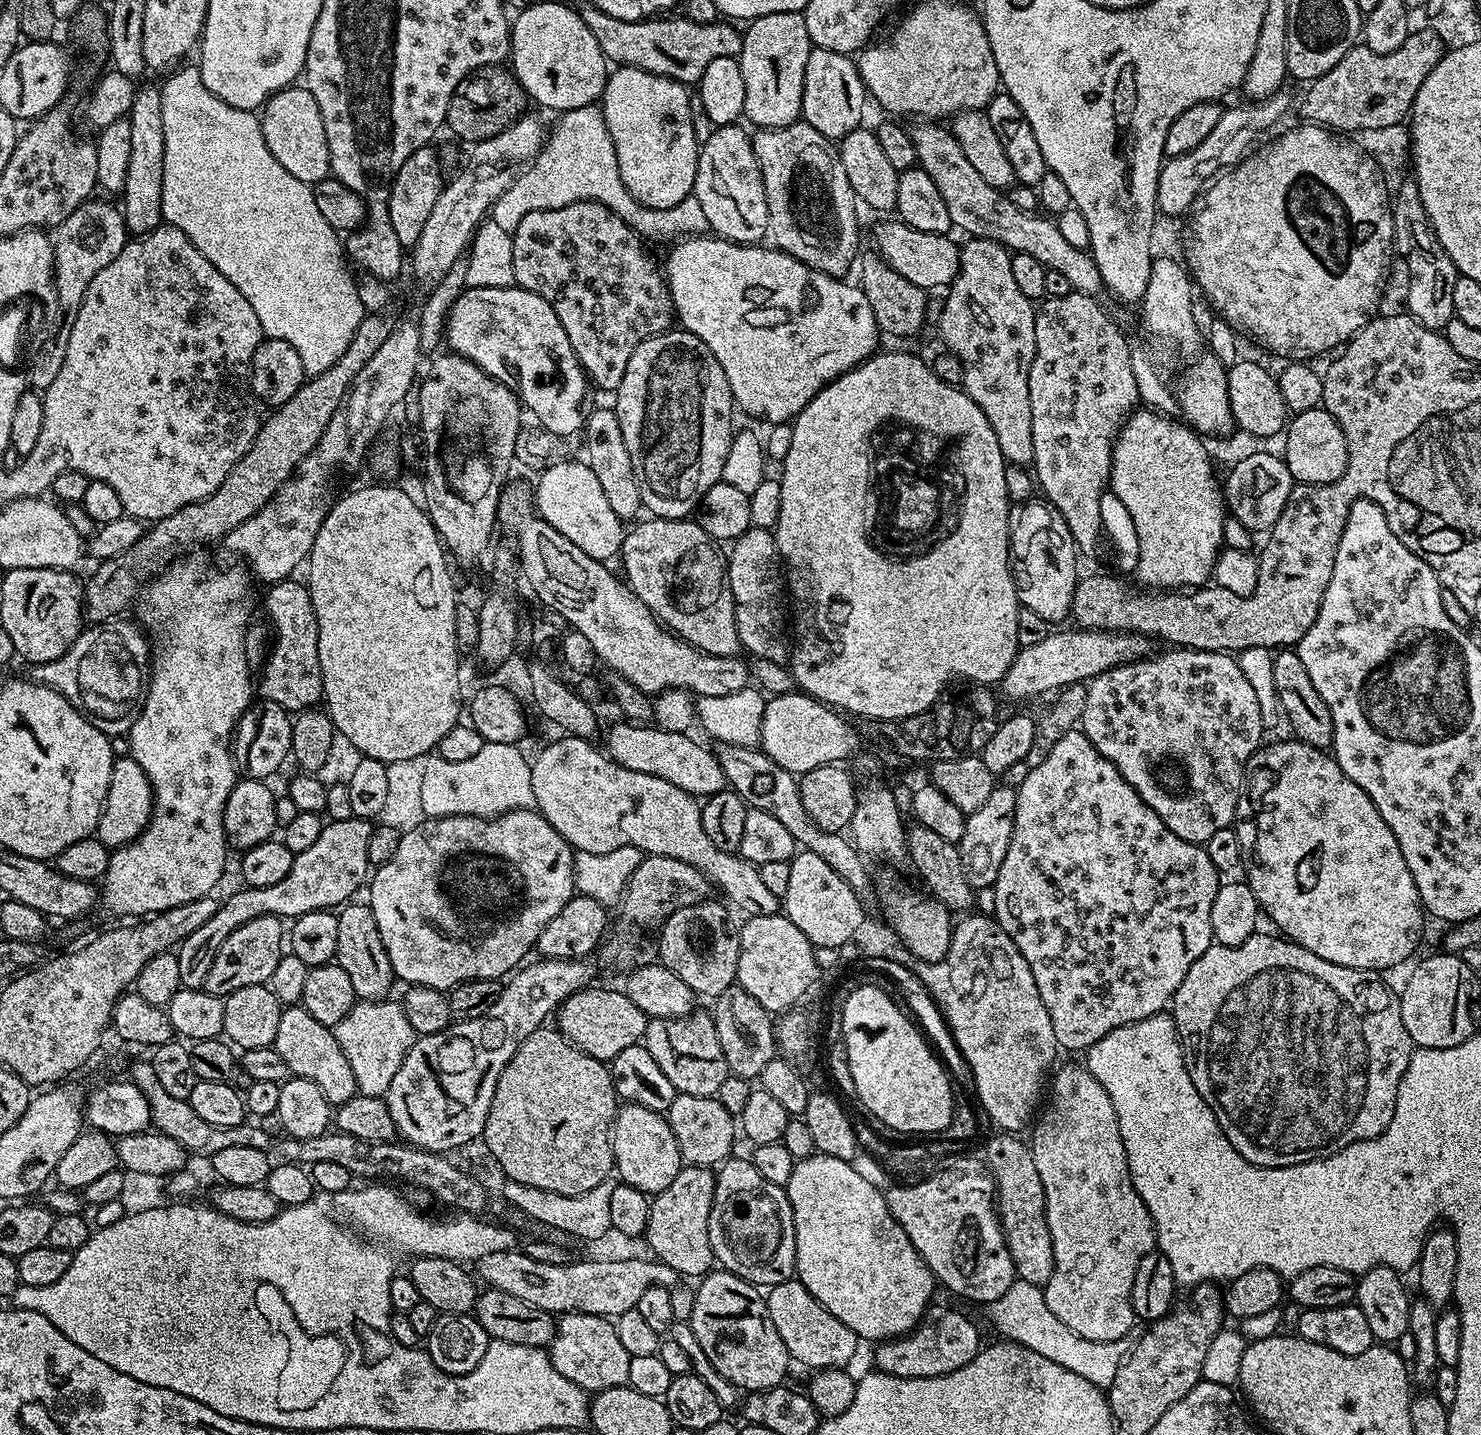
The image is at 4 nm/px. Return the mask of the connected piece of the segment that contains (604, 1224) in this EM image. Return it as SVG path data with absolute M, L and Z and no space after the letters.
M611 1179L603 1180L598 1186L594 1186L594 1190L577 1196L554 1194L546 1190L538 1190L534 1186L519 1184L513 1180L508 1180L505 1185L504 1196L508 1199L507 1203L525 1212L529 1221L559 1226L570 1238L576 1239L577 1236L580 1240L600 1240L604 1235L612 1232L610 1198L614 1195L616 1184Z

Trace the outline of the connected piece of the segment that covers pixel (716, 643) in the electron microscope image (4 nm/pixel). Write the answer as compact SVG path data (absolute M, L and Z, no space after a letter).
M651 517L647 519L648 520L636 525L633 529L631 527L625 533L623 546L621 548L620 562L622 562L625 572L623 572L623 575L625 576L631 591L644 602L645 606L651 610L657 620L662 622L670 632L678 635L678 637L689 643L691 646L695 646L697 649L702 650L707 654L718 657L737 655L741 651L741 647L737 632L737 619L734 618L733 590L730 589L728 564L725 553L720 552L719 548L721 547L717 544L717 541L712 540L710 536L702 530L697 521L688 518L682 520L668 520L660 517Z

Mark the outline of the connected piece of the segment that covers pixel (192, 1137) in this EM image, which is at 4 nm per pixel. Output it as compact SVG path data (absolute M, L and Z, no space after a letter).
M144 1058L138 1061L132 1068L130 1079L138 1086L138 1090L142 1090L142 1094L146 1094L146 1102L150 1102L151 1127L157 1132L174 1138L174 1142L182 1145L193 1157L210 1158L218 1154L218 1150L226 1150L230 1146L254 1146L254 1150L271 1149L272 1136L266 1129L256 1125L259 1123L245 1122L238 1126L210 1126L210 1122L198 1118L198 1114L194 1114L187 1100L173 1098L172 1095L166 1094L162 1082L158 1082L158 1074L154 1074L151 1059Z

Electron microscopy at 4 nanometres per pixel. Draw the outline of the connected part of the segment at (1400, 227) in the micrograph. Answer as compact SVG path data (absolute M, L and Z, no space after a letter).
M1405 178L1390 203L1394 248L1397 253L1400 251L1401 258L1408 263L1407 311L1422 326L1442 330L1454 319L1454 282L1458 275L1454 262L1450 262L1446 250L1442 250L1442 242L1438 242L1434 234L1415 179Z

